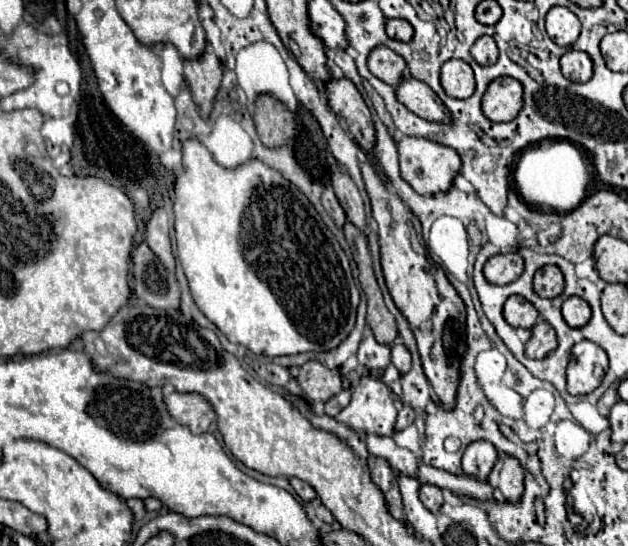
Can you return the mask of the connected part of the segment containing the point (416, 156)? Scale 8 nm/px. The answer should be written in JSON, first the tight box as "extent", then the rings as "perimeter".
{"extent":[397,136,461,194],"perimeter":[[[405,136],[397,140],[397,154],[399,154],[399,166],[401,166],[401,178],[417,192],[417,194],[437,194],[447,192],[453,184],[453,178],[461,170],[461,158],[459,154],[443,144],[431,142],[427,138],[411,138]]]}

